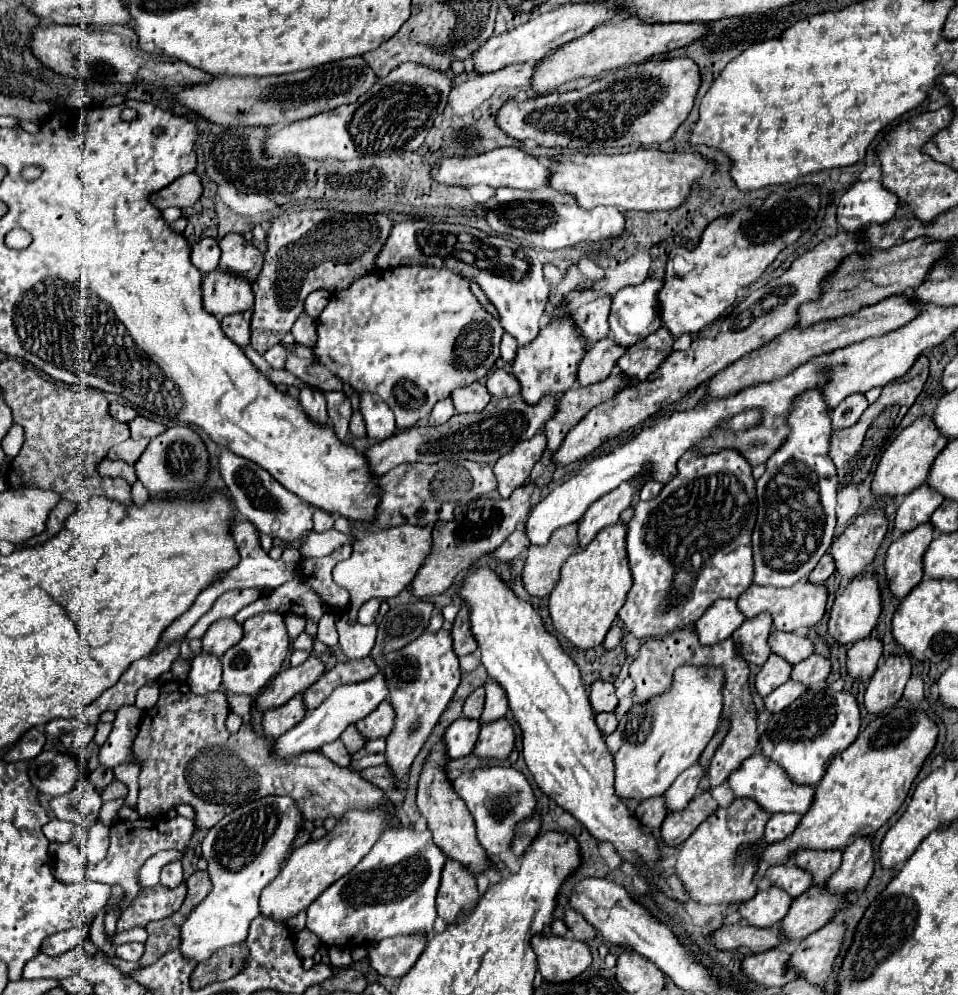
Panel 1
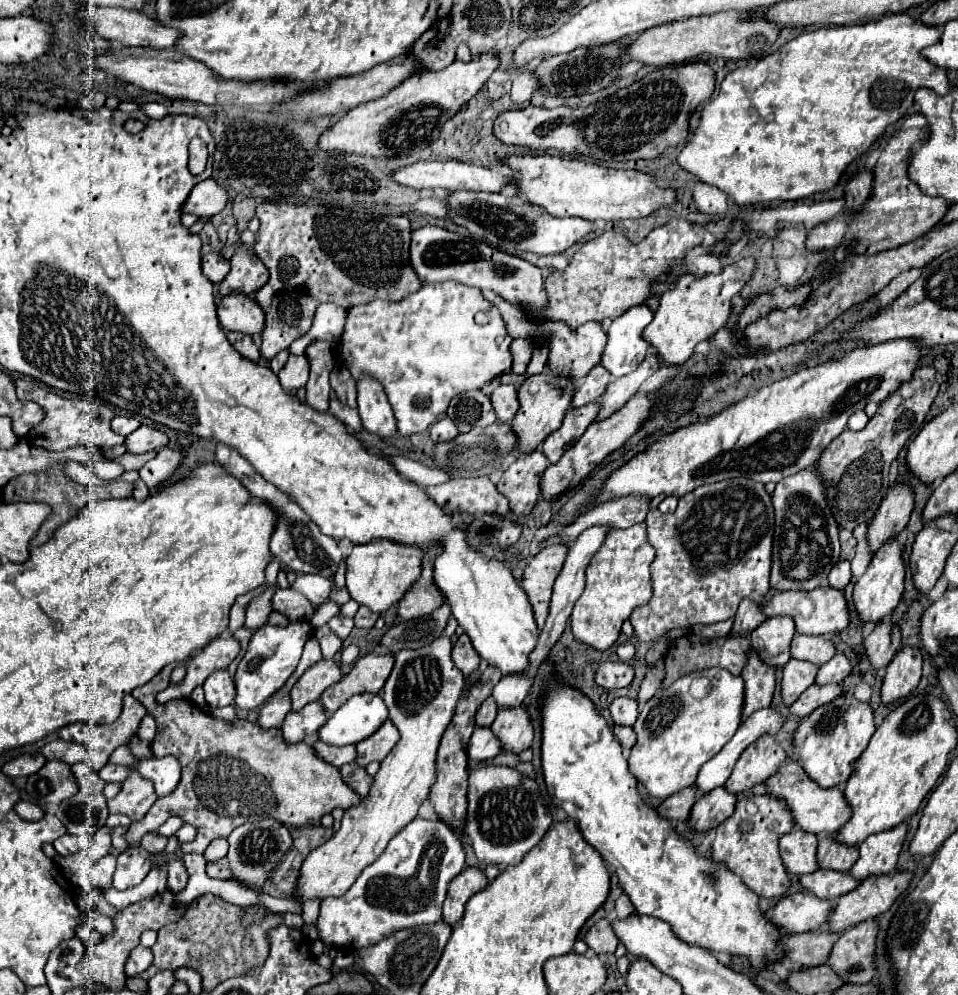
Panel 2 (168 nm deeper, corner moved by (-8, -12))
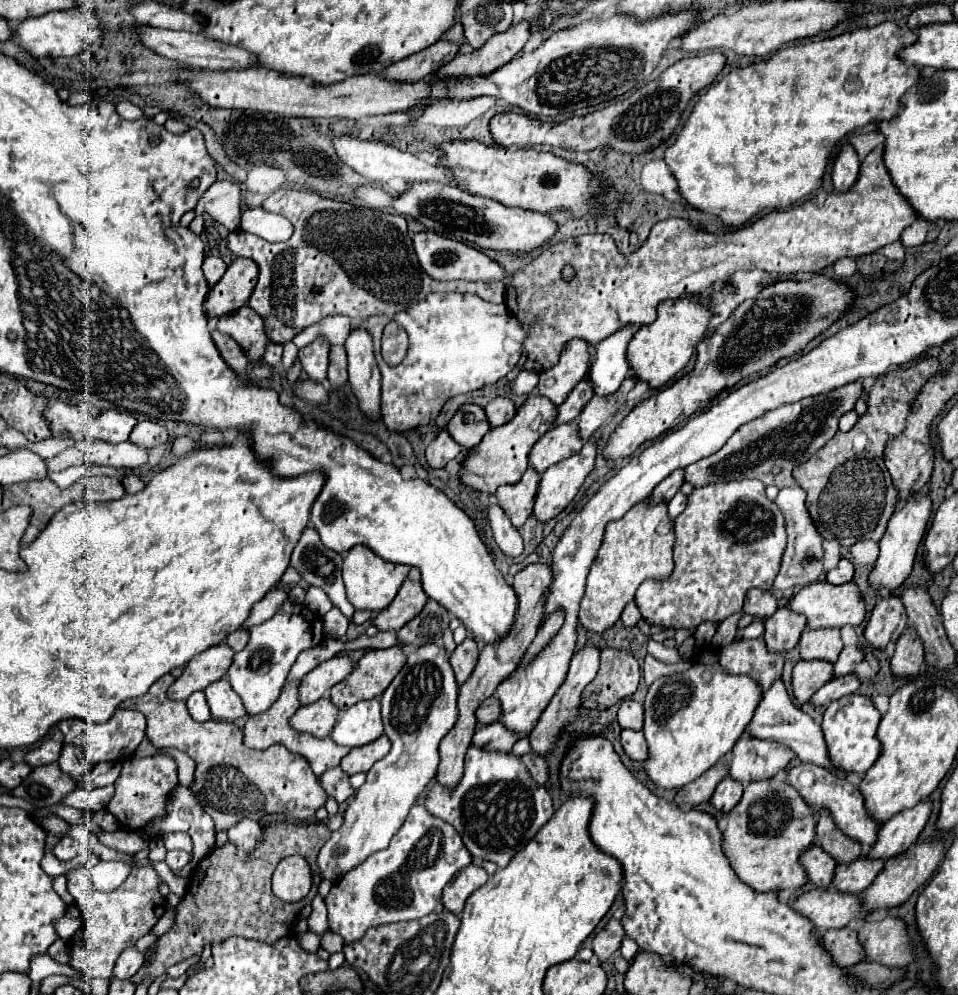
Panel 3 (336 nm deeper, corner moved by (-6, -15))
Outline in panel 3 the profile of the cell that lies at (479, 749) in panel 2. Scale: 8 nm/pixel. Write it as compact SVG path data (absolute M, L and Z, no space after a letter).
M495 721L493 725L485 725L477 729L473 737L473 745L489 749L489 751L511 751L517 739L519 735L513 735L513 731L505 729L503 723Z

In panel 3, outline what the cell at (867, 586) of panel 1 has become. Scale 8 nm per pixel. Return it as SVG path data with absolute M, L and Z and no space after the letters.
M925 489L923 493L913 493L913 497L909 497L905 501L903 507L899 507L889 523L887 523L887 531L883 535L883 539L879 541L879 547L881 547L881 553L879 553L879 559L875 563L875 569L871 571L869 575L869 581L871 585L875 587L881 587L885 585L889 591L893 591L895 587L899 587L911 573L911 567L913 567L913 561L915 561L915 555L917 555L917 549L919 549L919 543L927 531L927 521L929 521L929 515L931 515L931 497L929 497L929 489Z

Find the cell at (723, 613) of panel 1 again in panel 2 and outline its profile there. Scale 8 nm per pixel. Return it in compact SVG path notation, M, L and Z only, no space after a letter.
M741 600L739 610L733 618L733 628L731 628L731 636L739 636L739 634L749 634L753 632L761 622L765 620L765 614L761 612L759 604L751 602L751 600Z

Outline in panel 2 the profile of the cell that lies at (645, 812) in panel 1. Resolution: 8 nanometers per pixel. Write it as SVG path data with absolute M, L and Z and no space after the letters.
M693 786L683 788L683 790L677 792L675 796L667 798L667 800L657 808L657 812L659 812L661 818L671 820L673 824L677 824L677 822L681 822L681 820L687 820L689 812L691 812L691 806L693 806L693 802L695 802L695 796L697 796L697 790L695 790Z

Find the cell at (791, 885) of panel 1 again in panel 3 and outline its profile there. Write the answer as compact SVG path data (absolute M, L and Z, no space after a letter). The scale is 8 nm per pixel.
M859 857L853 863L837 867L833 885L839 891L861 895L875 881L875 877L883 871L883 865L885 865L883 859Z

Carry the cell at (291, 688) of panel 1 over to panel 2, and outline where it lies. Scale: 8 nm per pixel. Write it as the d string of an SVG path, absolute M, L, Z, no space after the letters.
M321 660L295 682L291 688L291 708L301 710L305 704L321 698L323 690L337 684L341 680L341 668L335 660Z

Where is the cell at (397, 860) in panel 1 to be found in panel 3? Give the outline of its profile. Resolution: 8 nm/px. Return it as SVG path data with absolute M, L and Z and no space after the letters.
M413 805L403 827L393 835L389 847L369 855L333 885L325 897L329 909L329 929L339 933L345 943L353 943L371 927L441 913L443 887L471 861L473 857L449 823L429 813L423 805Z

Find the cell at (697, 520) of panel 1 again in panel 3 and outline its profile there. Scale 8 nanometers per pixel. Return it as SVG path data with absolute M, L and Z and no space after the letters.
M741 479L741 481L731 481L731 483L713 483L713 485L705 485L705 487L699 487L695 489L691 495L689 495L689 501L687 501L687 509L675 519L675 545L673 545L673 561L675 561L675 567L671 571L671 575L663 581L645 581L641 583L641 587L637 589L637 595L635 595L635 601L637 601L637 607L643 615L643 619L651 625L661 625L661 627L673 627L673 629L695 629L699 623L703 621L715 621L715 623L721 623L723 619L727 619L729 615L741 611L743 607L743 599L745 599L745 593L751 589L751 587L759 587L759 589L771 589L773 587L773 579L777 577L777 571L781 567L781 557L785 553L785 519L779 511L779 507L769 501L765 497L765 485L761 481L755 481L755 479Z

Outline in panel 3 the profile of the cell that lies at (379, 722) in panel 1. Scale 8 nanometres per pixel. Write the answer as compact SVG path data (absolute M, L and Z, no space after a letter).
M383 735L377 741L363 745L363 747L355 747L349 751L349 755L343 757L341 761L341 769L345 769L347 775L355 775L355 773L367 773L371 769L371 765L379 759L383 759L391 749L389 739Z

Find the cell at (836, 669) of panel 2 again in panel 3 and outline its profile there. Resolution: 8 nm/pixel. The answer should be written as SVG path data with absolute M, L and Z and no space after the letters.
M847 645L847 647L841 651L841 655L839 655L837 663L835 663L835 675L841 677L841 675L847 675L847 673L853 673L855 667L857 667L857 663L861 663L861 661L863 661L863 651L861 651L861 647L857 647L857 645Z

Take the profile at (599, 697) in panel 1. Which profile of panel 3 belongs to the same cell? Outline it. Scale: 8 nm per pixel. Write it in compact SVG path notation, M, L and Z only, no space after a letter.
M623 701L619 709L619 725L623 729L643 729L643 705L637 701Z

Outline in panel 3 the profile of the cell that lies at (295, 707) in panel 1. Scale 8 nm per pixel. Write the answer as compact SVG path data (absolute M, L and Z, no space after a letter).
M329 697L319 699L313 705L303 705L293 717L291 727L301 733L311 733L315 737L327 737L339 717L339 709L331 703Z

